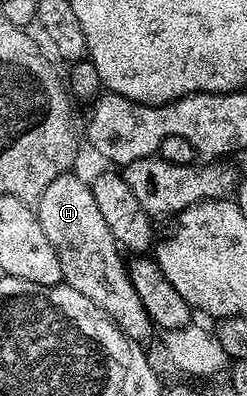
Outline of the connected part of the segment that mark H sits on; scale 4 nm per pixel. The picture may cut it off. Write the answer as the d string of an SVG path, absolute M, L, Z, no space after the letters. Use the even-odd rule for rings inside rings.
M68 171L52 178L48 190L40 194L36 202L40 230L44 230L48 242L52 242L52 250L56 250L56 258L60 258L65 284L84 294L92 306L104 310L107 318L129 340L143 342L152 333L150 316L144 310L144 302L140 302L140 294L136 294L136 286L132 286L127 261L122 261L118 254L120 245L112 238L112 230L108 230L96 206L96 198L92 198L89 183L74 175Z

